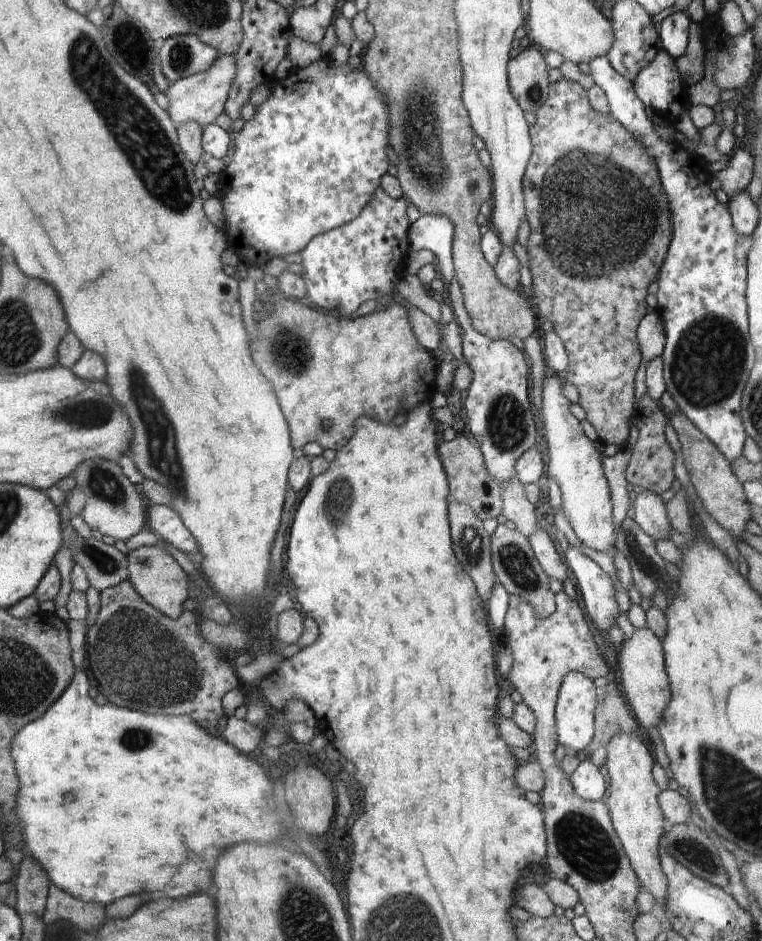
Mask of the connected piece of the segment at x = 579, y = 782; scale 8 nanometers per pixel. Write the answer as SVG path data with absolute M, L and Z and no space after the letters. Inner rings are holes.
M584 757L569 780L578 796L587 801L600 801L606 792L605 777L603 769Z

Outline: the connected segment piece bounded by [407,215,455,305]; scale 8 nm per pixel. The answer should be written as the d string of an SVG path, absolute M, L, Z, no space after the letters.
M421 215L414 223L410 223L408 232L409 250L430 250L439 259L440 272L444 281L444 299L450 304L448 281L455 278L452 260L452 243L454 225L442 215Z

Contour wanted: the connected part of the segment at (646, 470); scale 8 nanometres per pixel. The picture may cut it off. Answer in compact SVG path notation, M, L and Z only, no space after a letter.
M645 394L633 417L639 435L634 448L631 450L631 459L624 471L628 483L642 486L644 491L652 491L661 495L662 492L672 487L675 472L673 469L675 455L666 441L664 427L668 423L667 411L664 407Z

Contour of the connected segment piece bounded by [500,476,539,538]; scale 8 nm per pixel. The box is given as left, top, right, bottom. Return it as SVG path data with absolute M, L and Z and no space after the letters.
M515 476L500 486L503 502L501 514L507 520L512 520L516 530L528 538L539 526L534 513L535 506L527 499L524 484Z

